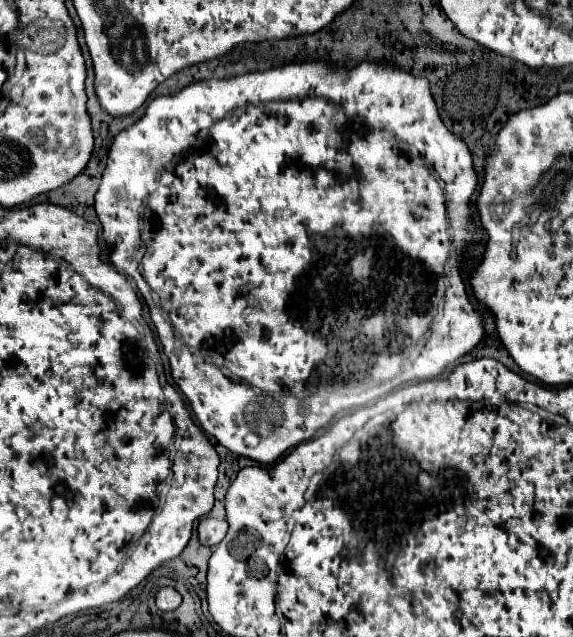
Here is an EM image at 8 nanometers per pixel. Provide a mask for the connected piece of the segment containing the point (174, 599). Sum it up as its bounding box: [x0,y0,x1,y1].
[156,588,182,612]

